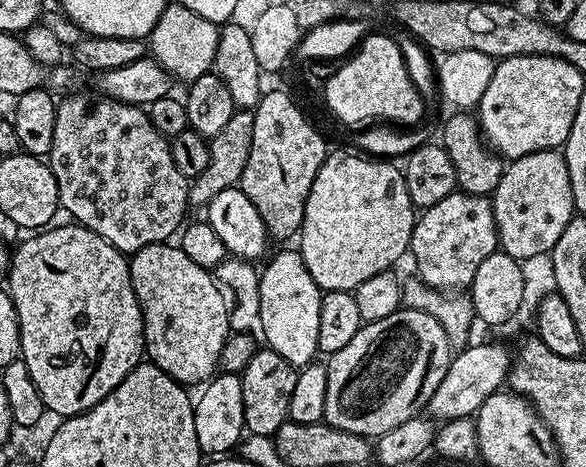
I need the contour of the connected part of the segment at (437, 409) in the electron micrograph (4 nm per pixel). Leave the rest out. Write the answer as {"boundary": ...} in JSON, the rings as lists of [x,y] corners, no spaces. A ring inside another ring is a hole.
{"boundary":[[[473,343],[461,354],[454,356],[449,363],[447,375],[443,375],[443,383],[431,395],[427,406],[427,413],[434,422],[440,423],[459,419],[460,417],[473,417],[478,407],[489,396],[498,392],[506,384],[511,353],[508,353],[501,345],[489,345],[490,343]]]}

